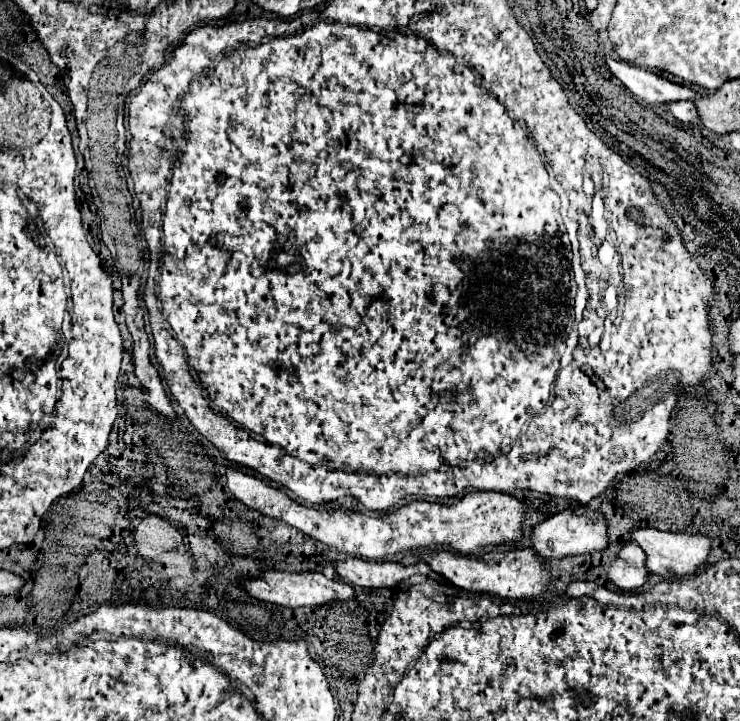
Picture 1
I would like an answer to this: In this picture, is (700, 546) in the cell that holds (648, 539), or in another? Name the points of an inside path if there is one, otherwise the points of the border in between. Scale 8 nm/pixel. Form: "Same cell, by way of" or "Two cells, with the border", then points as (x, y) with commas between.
Same cell, by way of (674, 546)

